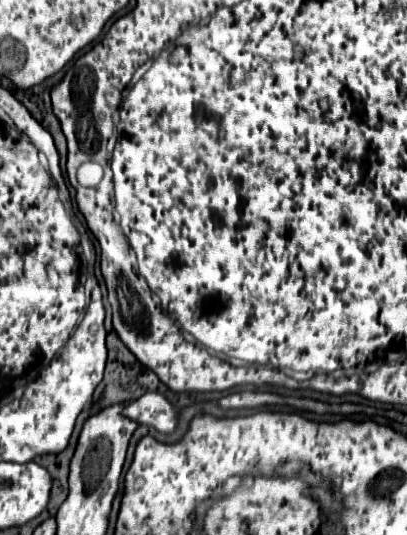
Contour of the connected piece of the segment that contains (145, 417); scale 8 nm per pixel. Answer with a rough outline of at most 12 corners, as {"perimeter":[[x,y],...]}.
{"perimeter":[[159,392],[129,402],[123,414],[173,432],[177,414]]}

